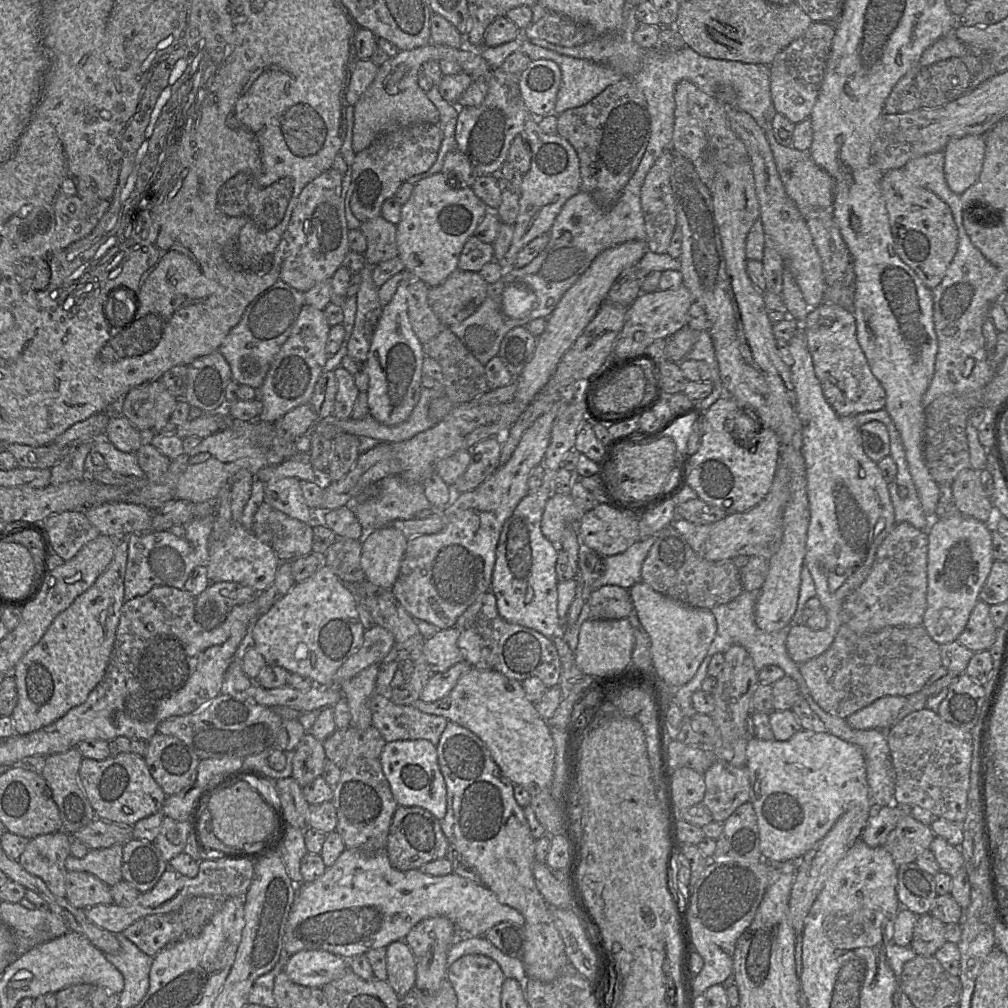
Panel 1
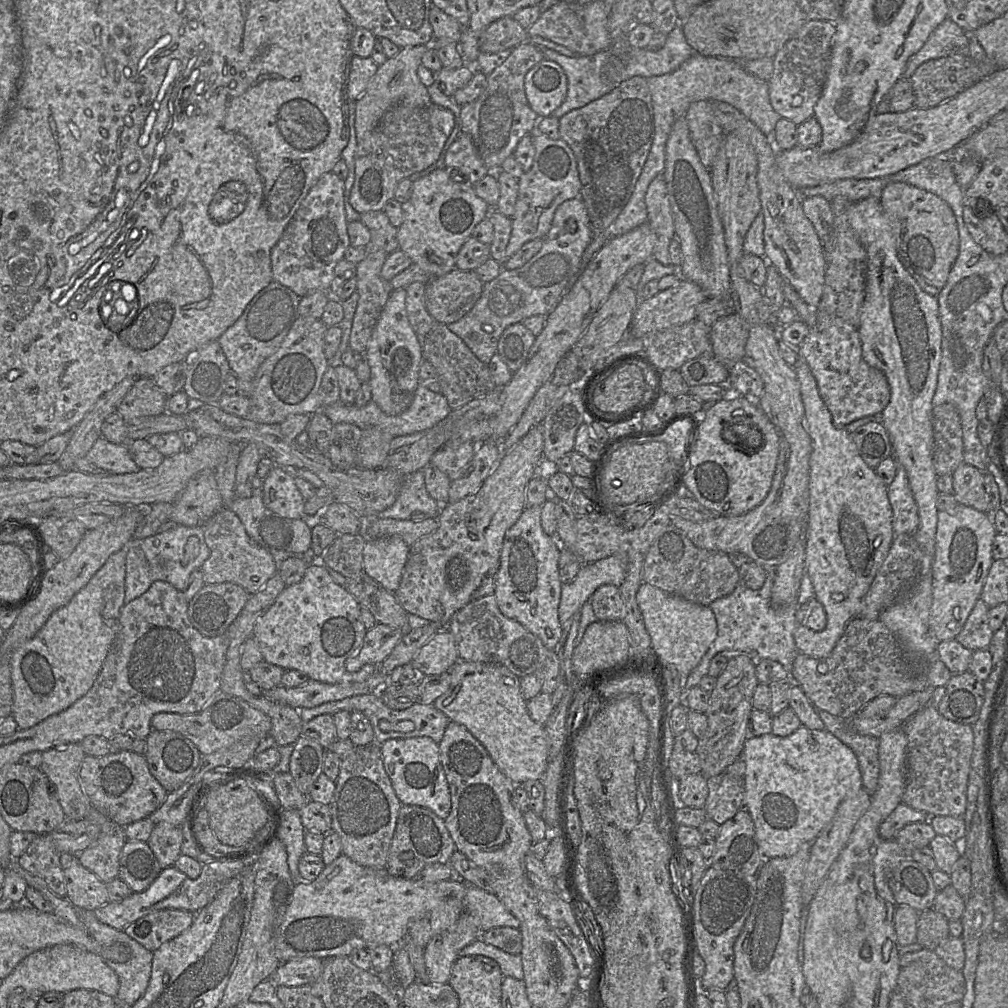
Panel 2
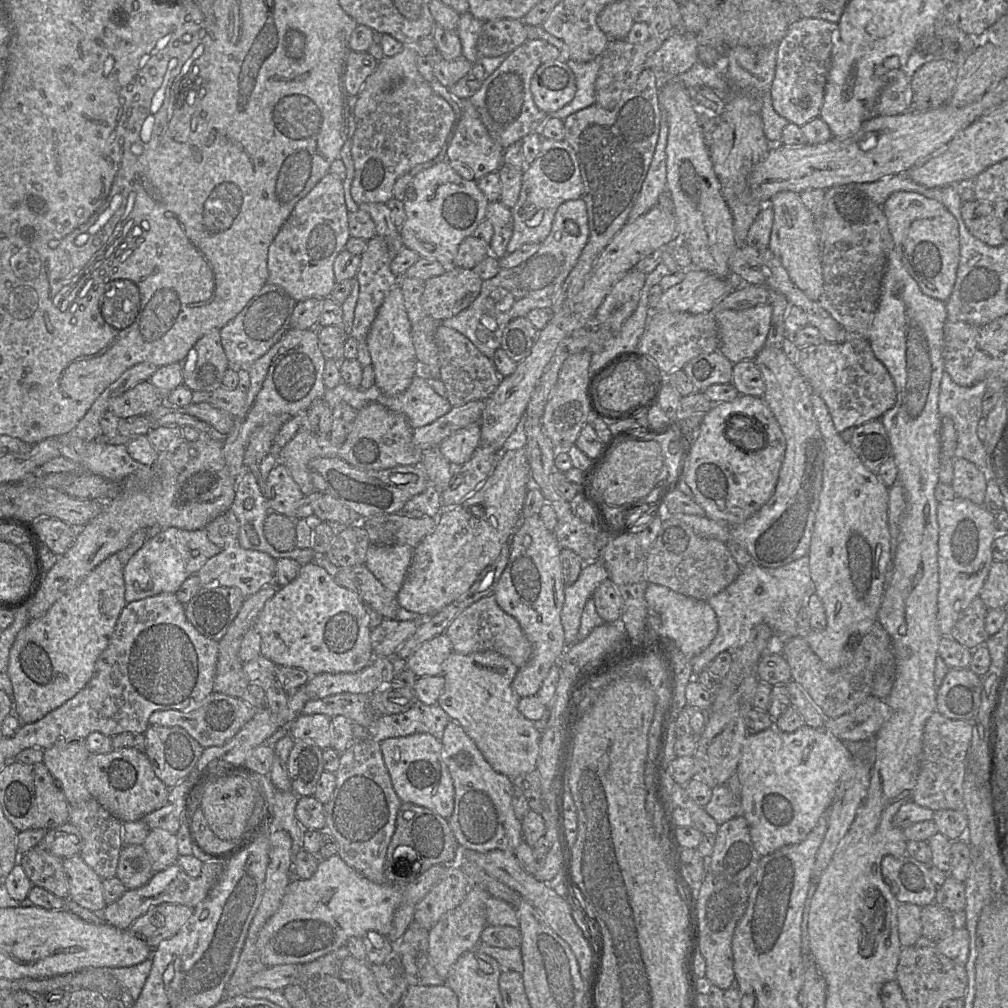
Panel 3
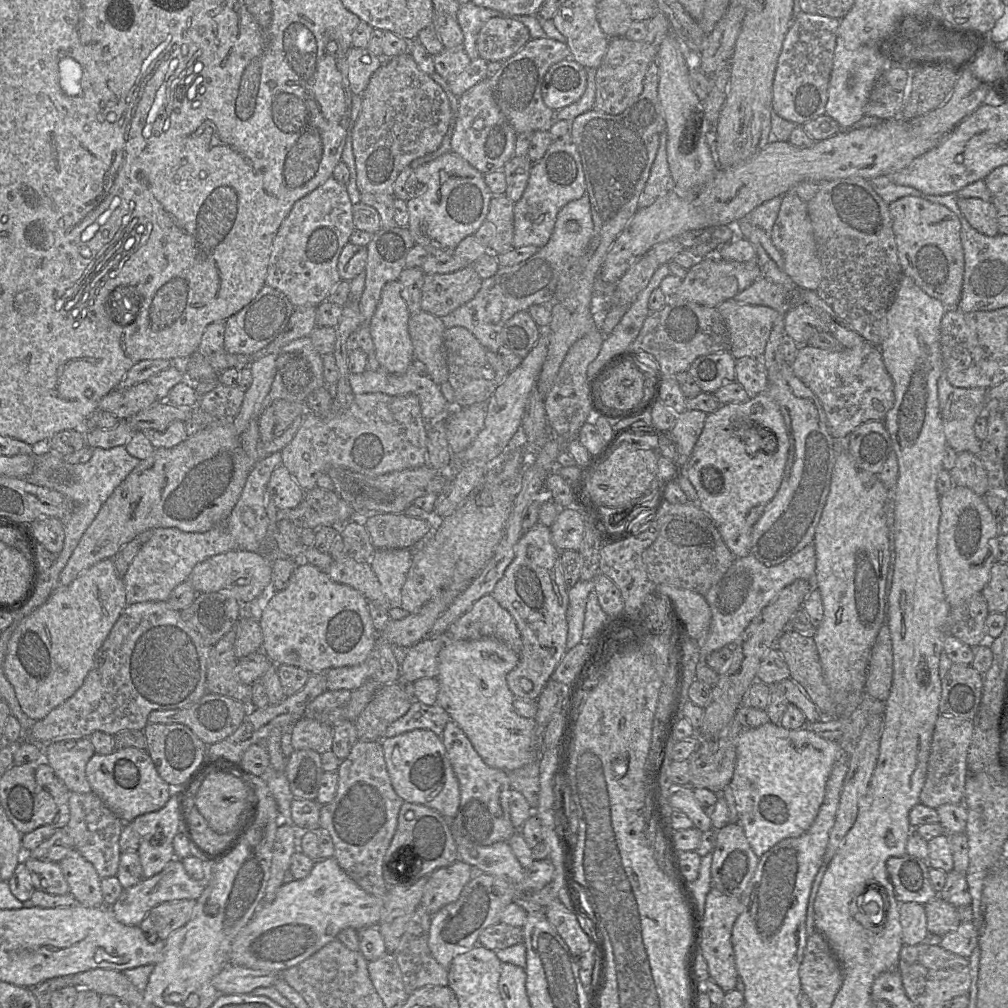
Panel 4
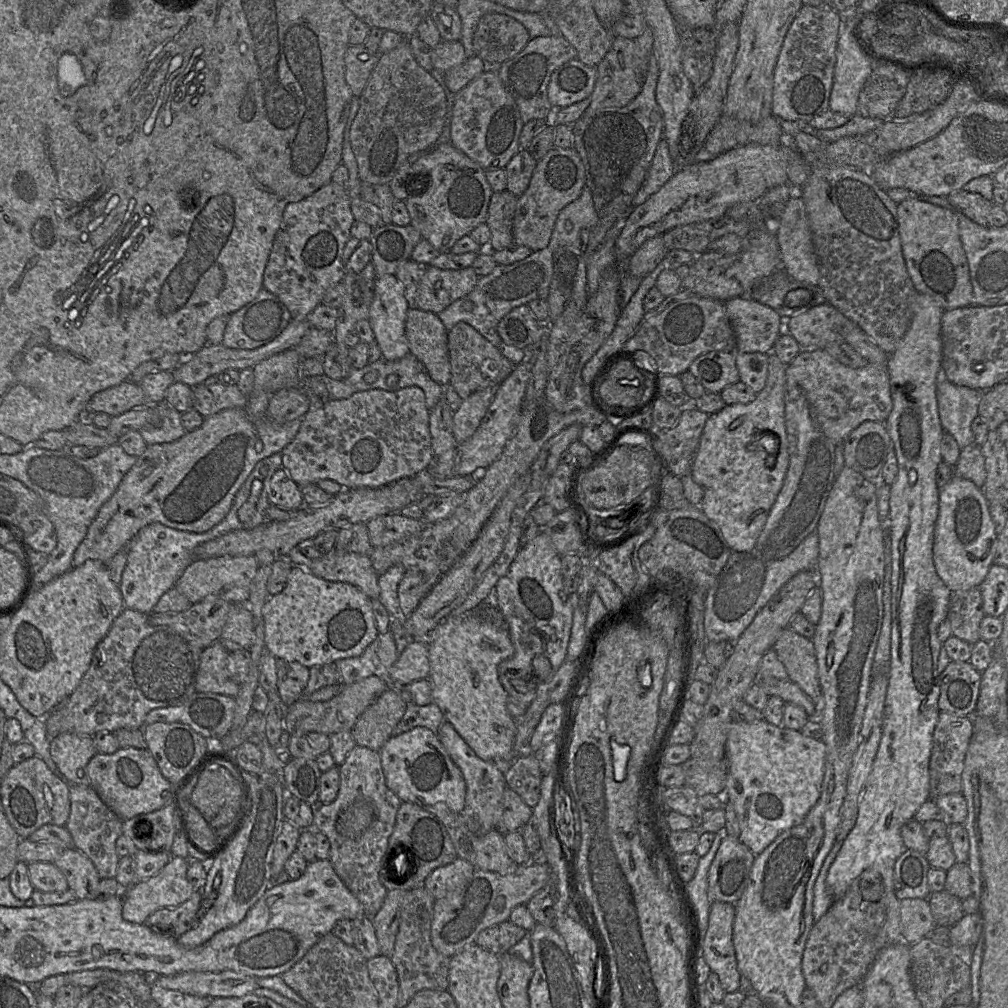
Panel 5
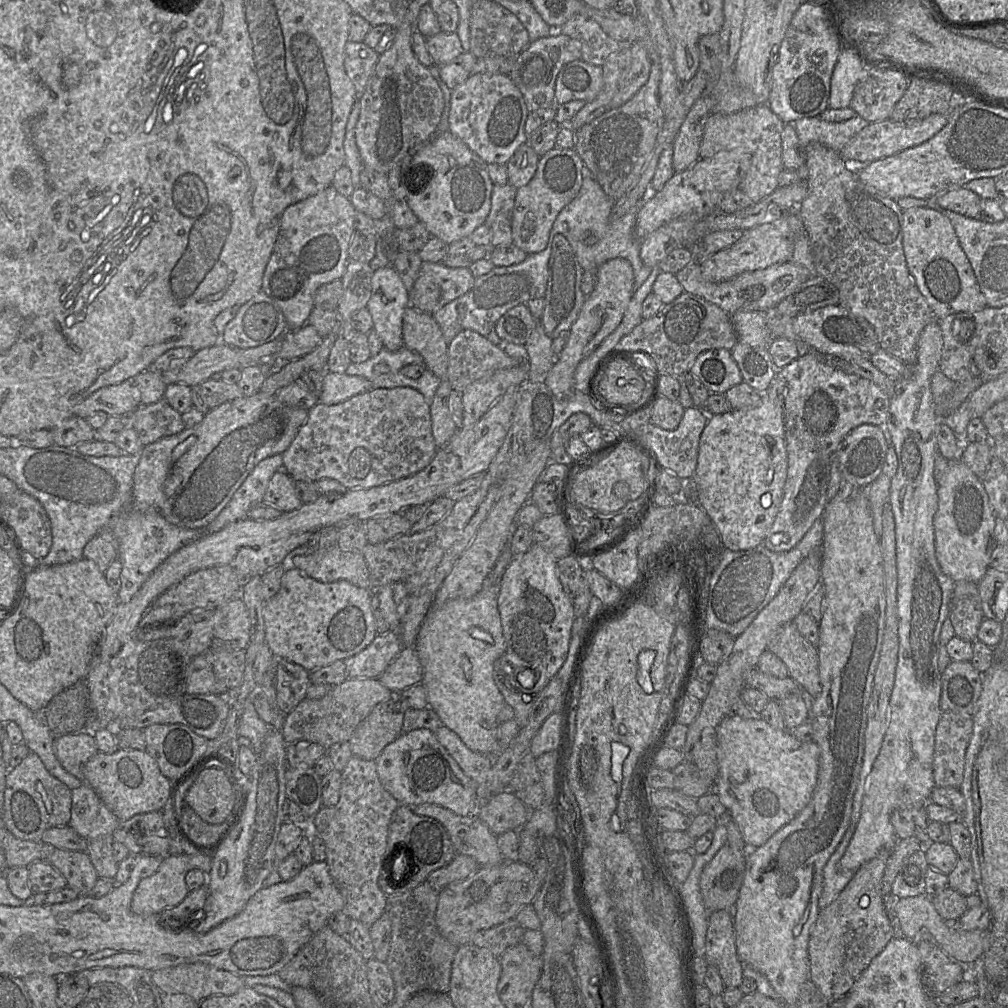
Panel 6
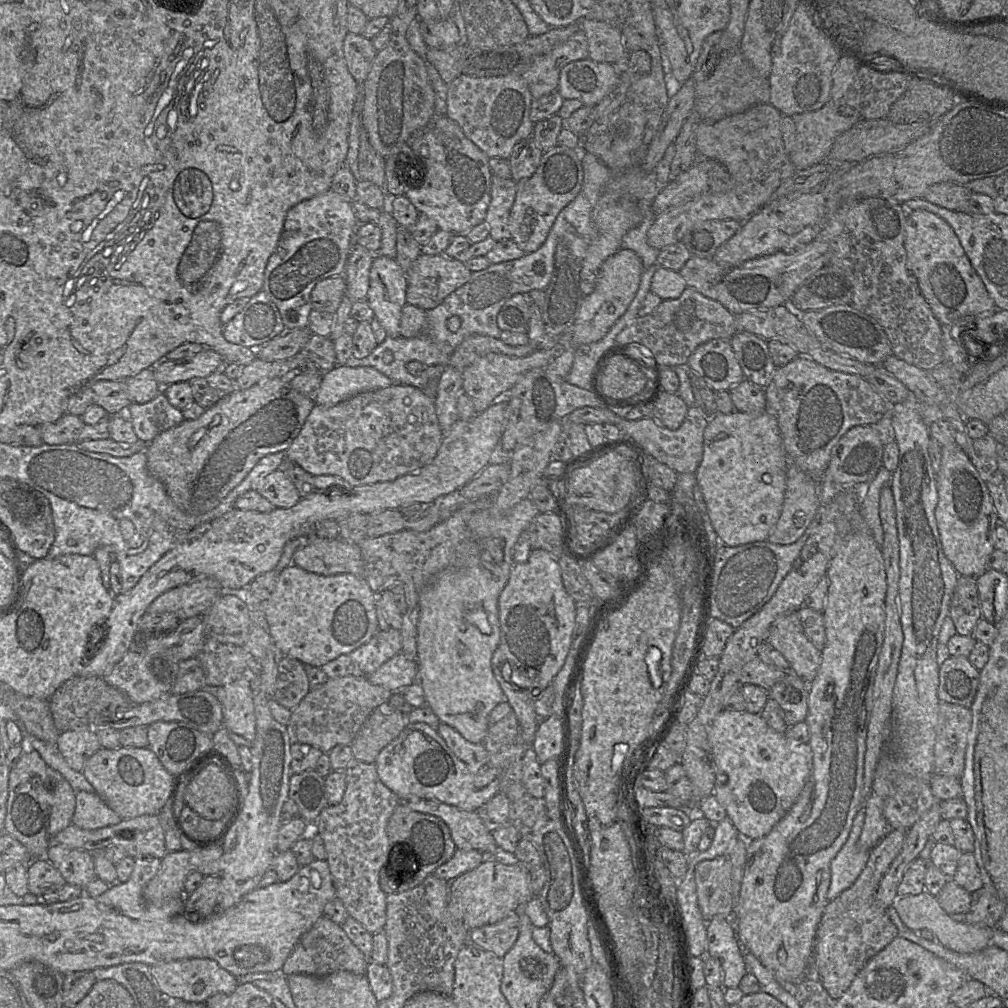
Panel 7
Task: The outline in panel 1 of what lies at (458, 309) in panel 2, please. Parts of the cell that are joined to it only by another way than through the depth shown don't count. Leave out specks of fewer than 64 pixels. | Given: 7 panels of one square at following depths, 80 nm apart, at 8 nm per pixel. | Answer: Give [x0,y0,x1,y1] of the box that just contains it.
[428,269,488,326]

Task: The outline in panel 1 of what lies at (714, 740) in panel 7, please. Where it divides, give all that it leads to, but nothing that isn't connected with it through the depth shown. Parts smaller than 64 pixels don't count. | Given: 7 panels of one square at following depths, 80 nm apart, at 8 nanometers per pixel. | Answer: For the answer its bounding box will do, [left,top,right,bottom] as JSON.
[746,729,870,864]

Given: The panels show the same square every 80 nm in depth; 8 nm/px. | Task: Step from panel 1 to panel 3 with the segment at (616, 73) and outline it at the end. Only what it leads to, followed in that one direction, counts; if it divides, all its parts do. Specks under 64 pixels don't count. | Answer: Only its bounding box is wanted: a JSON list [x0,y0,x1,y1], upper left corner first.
[548,56,602,120]

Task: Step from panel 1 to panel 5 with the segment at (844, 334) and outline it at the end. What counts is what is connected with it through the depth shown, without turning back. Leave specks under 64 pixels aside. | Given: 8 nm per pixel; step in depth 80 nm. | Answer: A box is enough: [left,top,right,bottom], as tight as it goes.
[785,349,893,445]

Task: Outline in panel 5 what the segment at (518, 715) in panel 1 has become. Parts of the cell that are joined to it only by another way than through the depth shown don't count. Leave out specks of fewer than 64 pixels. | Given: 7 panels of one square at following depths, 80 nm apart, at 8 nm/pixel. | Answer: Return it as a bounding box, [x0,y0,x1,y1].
[424,610,516,765]

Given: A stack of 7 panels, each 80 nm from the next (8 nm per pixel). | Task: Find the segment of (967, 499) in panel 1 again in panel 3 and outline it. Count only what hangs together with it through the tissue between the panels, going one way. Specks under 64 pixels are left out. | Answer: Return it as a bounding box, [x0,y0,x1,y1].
[951,458,989,505]

